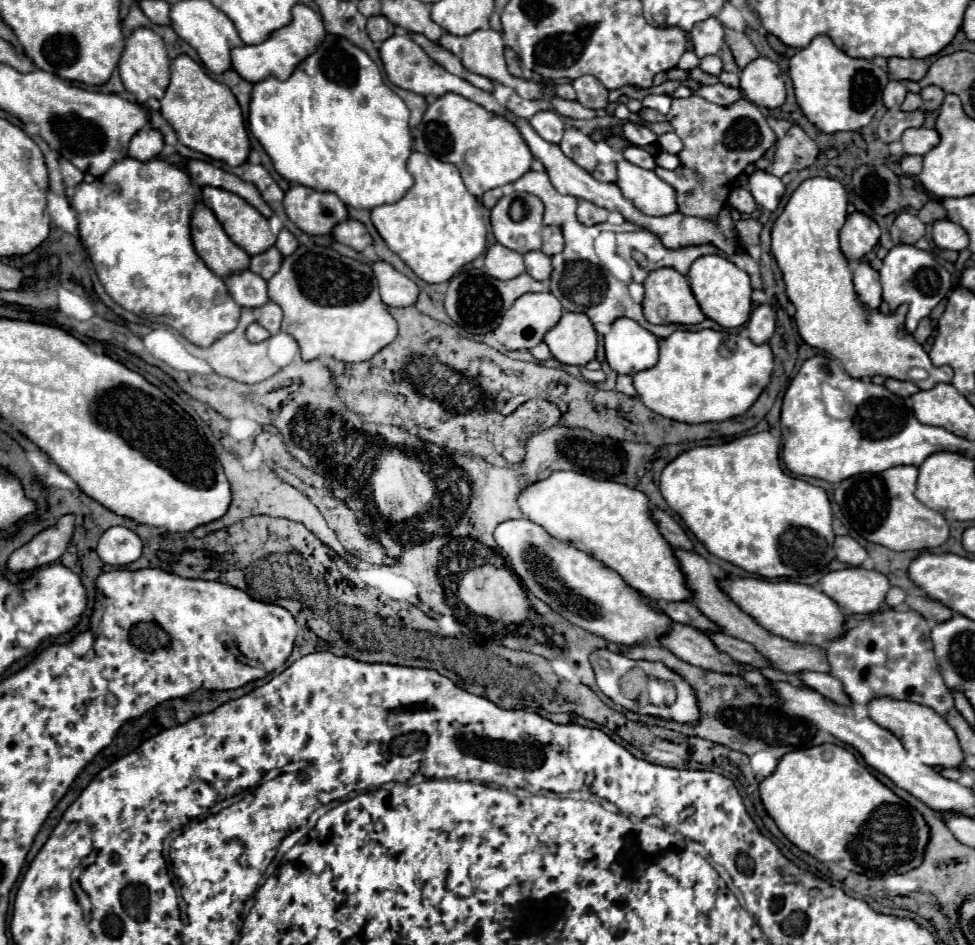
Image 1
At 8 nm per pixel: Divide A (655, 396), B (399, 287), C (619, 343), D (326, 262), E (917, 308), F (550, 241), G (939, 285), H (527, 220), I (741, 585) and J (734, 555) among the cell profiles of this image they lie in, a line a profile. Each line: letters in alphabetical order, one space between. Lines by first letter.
A
B
C
D
E G
F
H
I
J

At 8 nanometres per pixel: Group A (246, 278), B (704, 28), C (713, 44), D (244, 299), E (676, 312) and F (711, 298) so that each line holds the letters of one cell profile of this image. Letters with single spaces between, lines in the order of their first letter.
A D
B C
E
F

